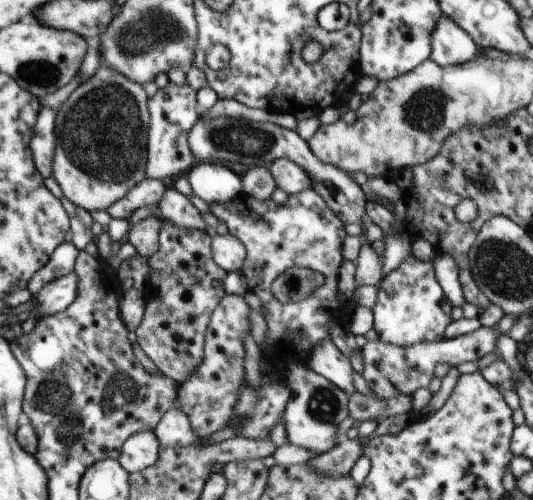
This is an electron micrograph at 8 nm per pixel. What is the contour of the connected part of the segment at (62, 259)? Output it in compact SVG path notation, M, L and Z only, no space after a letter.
M72 241L62 243L52 253L48 263L36 271L28 282L27 289L31 295L36 295L44 285L72 272L78 255L80 255L80 251L76 249L76 245Z

